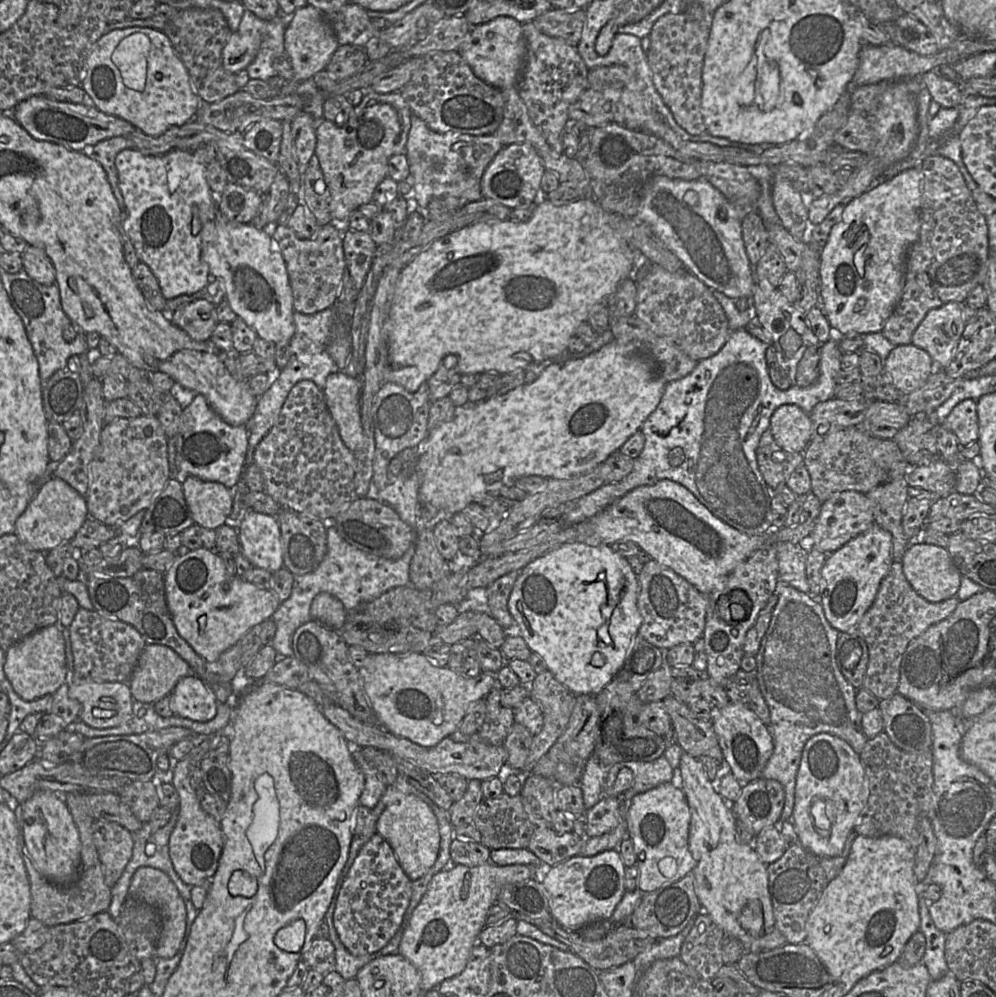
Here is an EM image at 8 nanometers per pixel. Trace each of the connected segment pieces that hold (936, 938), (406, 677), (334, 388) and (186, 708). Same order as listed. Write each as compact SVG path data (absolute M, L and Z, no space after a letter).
M919 893L920 927L926 938L926 947L922 962L928 969L932 980L939 980L950 970L945 959L945 941L947 934L940 931L929 914L927 900L923 893Z
M420 652L368 653L363 666L359 668L359 673L365 694L380 725L390 733L423 747L434 747L454 733L471 705L480 699L485 699L497 682L496 673L482 671L475 677L463 677L448 666L436 665Z
M336 371L328 375L323 389L327 408L335 421L341 440L351 451L361 449L364 443L360 415L362 381Z
M198 676L181 678L169 695L174 715L193 721L213 719L219 702L211 687Z

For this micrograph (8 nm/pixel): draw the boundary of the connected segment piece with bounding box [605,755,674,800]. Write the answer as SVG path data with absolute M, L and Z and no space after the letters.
M662 755L651 762L624 761L611 766L606 779L606 788L612 787L621 769L628 768L633 772L633 785L617 797L624 796L632 800L634 796L649 791L663 783L671 782L674 769Z

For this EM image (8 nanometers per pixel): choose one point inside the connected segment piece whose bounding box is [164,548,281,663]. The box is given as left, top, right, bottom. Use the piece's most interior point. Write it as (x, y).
(212, 610)

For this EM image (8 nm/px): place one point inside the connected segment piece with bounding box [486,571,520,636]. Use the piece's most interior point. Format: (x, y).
(498, 592)

